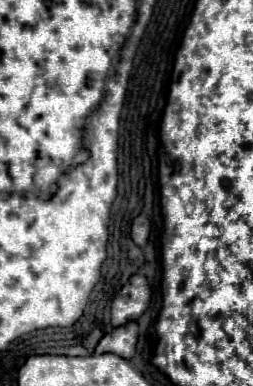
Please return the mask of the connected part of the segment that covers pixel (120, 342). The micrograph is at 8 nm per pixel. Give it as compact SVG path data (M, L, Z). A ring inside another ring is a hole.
M128 323L128 325L116 327L112 333L106 333L100 339L96 353L114 353L122 359L132 359L134 349L136 349L136 341L138 341L138 325Z

